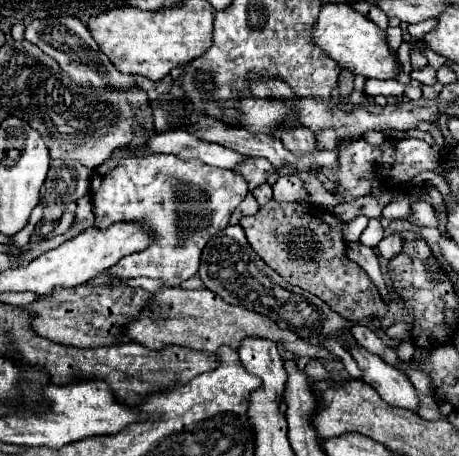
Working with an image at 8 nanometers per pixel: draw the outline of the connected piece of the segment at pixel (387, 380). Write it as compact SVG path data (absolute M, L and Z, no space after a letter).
M362 346L350 348L350 354L358 362L358 368L362 370L362 380L366 384L374 386L374 390L388 404L418 412L418 408L420 408L418 392L416 392L416 388L412 386L410 378L404 372L400 372L398 368L386 364L380 356L370 354Z

